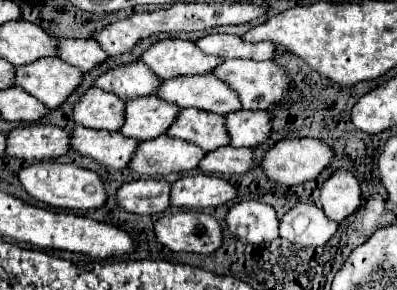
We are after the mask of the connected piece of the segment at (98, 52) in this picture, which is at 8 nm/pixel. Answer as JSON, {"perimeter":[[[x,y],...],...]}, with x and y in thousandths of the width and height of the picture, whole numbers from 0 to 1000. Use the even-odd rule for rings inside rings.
{"perimeter":[[[151,131],[151,138],[141,138],[141,179],[146,179],[146,193],[161,214],[202,234],[207,248],[247,228],[272,193],[227,131],[222,138],[202,138],[202,131],[186,131],[186,138],[181,131]]]}

